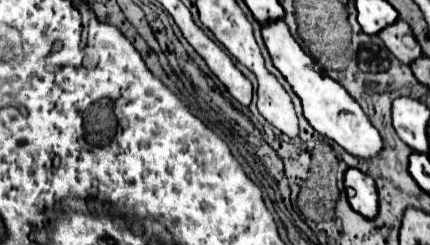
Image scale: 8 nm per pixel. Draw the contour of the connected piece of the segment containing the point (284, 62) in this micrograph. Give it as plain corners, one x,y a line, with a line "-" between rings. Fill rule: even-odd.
269,20
261,28
261,36
263,36
267,52
273,60
273,66
283,74
283,78
291,84
293,92
299,96
305,120
319,134
333,140
335,144
339,144
353,156
371,158
371,156
379,154
379,150
383,148
381,136
373,128
373,124
367,120
361,106
347,94
347,90
343,90
343,86
339,82
329,78
327,72
323,68
319,68
319,64
303,52
303,48
291,36
287,24
283,20

